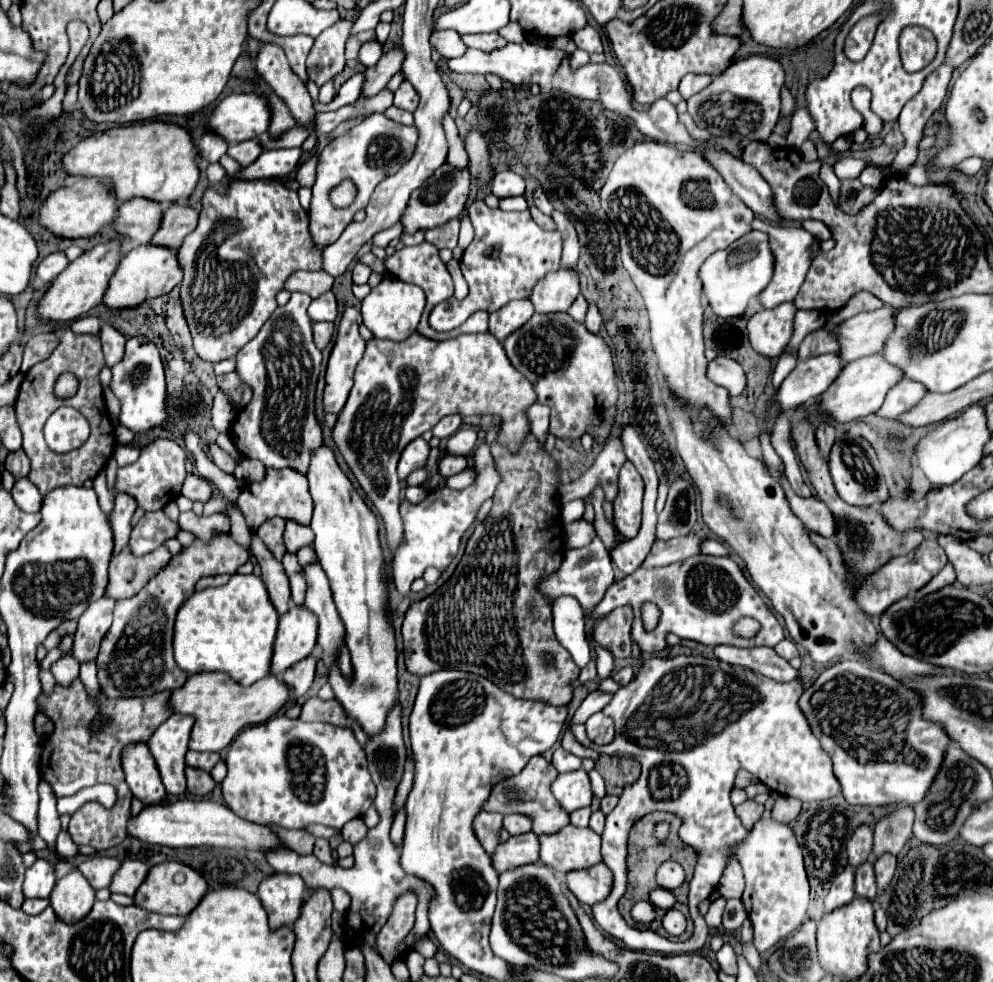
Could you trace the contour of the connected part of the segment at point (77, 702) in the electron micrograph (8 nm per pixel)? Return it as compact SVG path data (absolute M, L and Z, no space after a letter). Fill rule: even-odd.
M80 677L68 685L68 689L60 689L56 685L52 693L40 693L40 713L44 713L54 723L54 731L48 737L48 745L42 749L40 757L40 777L50 783L56 797L66 797L78 793L82 787L90 787L96 783L110 783L116 787L118 799L112 807L112 833L96 833L96 835L70 835L76 845L94 845L98 851L116 847L126 839L126 825L130 817L132 793L124 781L122 771L122 749L132 743L146 743L150 735L162 725L170 715L168 707L170 693L154 693L152 697L120 697L110 699L100 691L96 699L90 699ZM102 715L102 727L98 731L90 731L90 723Z

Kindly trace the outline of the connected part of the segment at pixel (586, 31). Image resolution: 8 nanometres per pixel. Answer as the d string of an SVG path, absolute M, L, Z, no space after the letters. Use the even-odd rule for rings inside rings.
M586 25L584 29L576 31L576 35L572 35L574 43L578 45L578 49L584 49L588 53L602 53L602 41L598 31L592 25Z

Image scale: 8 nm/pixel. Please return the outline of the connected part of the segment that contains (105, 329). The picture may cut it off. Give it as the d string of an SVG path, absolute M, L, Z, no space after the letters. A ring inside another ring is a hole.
M102 325L100 341L102 341L106 365L112 369L112 365L116 365L116 361L120 361L124 357L126 337L120 331L116 331L112 325Z

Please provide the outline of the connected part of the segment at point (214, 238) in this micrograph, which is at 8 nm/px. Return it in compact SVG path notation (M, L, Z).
M258 179L232 183L226 195L218 195L216 191L204 193L198 227L178 249L178 261L184 271L180 299L194 349L204 361L218 363L234 357L252 337L256 337L264 321L268 321L276 309L276 293L284 289L284 283L294 271L322 269L322 251L316 249L310 237L308 211L302 209L298 193L284 187L278 179Z

